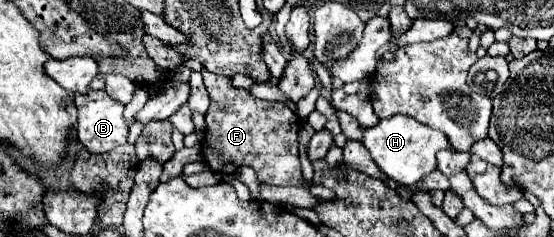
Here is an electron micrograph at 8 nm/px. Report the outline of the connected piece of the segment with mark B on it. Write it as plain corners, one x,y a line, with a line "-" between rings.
90,90
86,95
78,94
74,98
74,104
78,107
78,141
92,153
104,153
116,147
126,145
128,139
129,126
122,113
124,113
124,105
116,103
114,99
108,99
108,95
104,90

